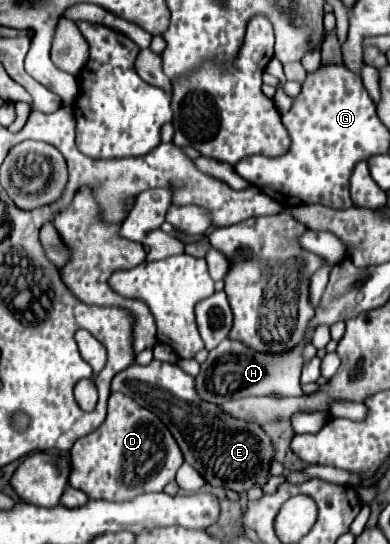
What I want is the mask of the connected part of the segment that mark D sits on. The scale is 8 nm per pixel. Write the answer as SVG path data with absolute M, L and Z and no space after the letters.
M111 393L109 405L107 405L107 419L103 421L99 429L75 441L75 445L71 447L71 465L73 465L71 475L69 475L71 487L79 487L91 499L125 501L143 493L163 491L163 487L175 479L177 469L183 465L183 455L179 453L179 447L171 431L159 421L159 417L155 417L149 409L139 407L129 395Z

